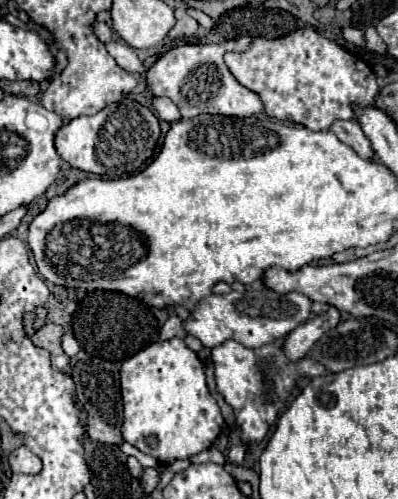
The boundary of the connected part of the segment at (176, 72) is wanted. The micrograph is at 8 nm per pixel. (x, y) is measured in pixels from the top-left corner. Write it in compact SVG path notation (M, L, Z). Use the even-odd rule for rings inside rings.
M248 36L228 40L224 44L184 44L168 50L148 72L146 72L146 96L166 96L178 108L182 118L194 118L200 114L220 116L252 116L262 112L262 100L252 90L244 88L224 64L228 50L242 50L250 44Z

